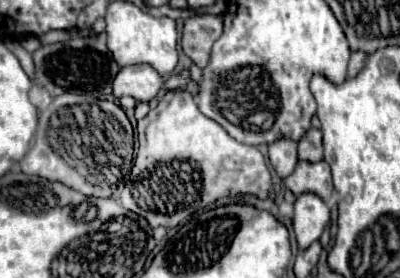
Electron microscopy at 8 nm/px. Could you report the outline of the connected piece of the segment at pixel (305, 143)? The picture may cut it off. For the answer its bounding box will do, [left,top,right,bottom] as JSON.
[298,128,322,162]

